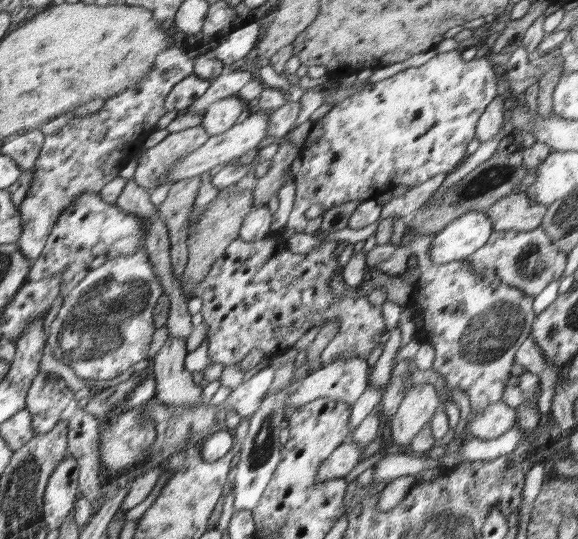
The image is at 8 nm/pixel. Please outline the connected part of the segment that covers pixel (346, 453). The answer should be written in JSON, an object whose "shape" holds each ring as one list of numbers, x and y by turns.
{"shape":[[353,439,344,442,330,455,330,458,323,461,318,474,315,475,315,484,343,479,360,462,363,450]]}

